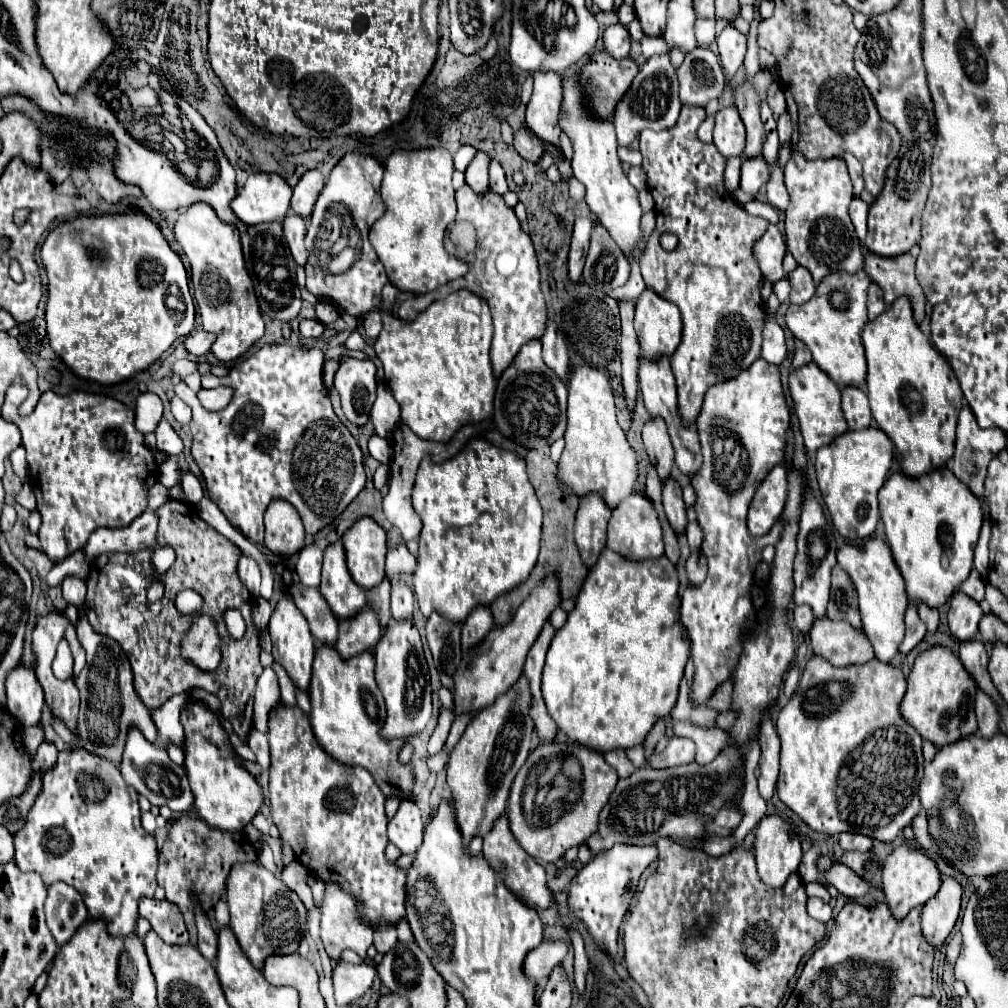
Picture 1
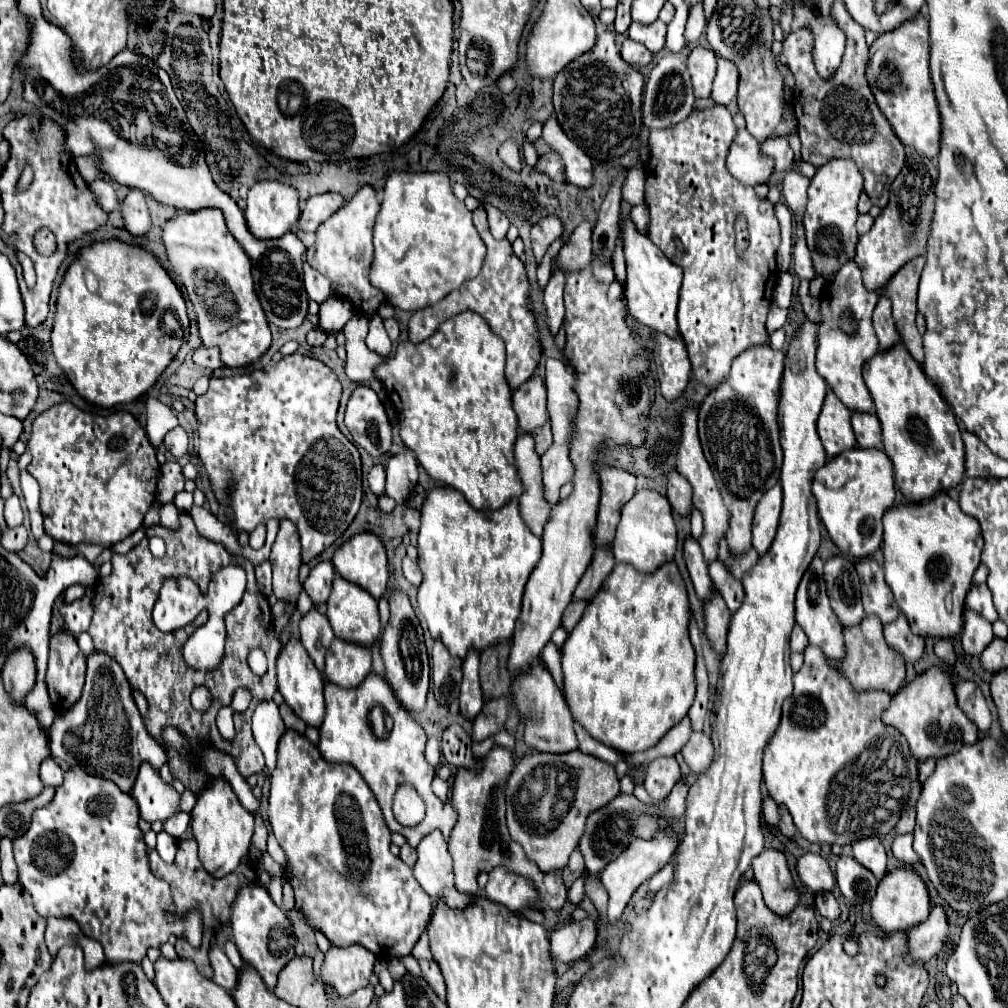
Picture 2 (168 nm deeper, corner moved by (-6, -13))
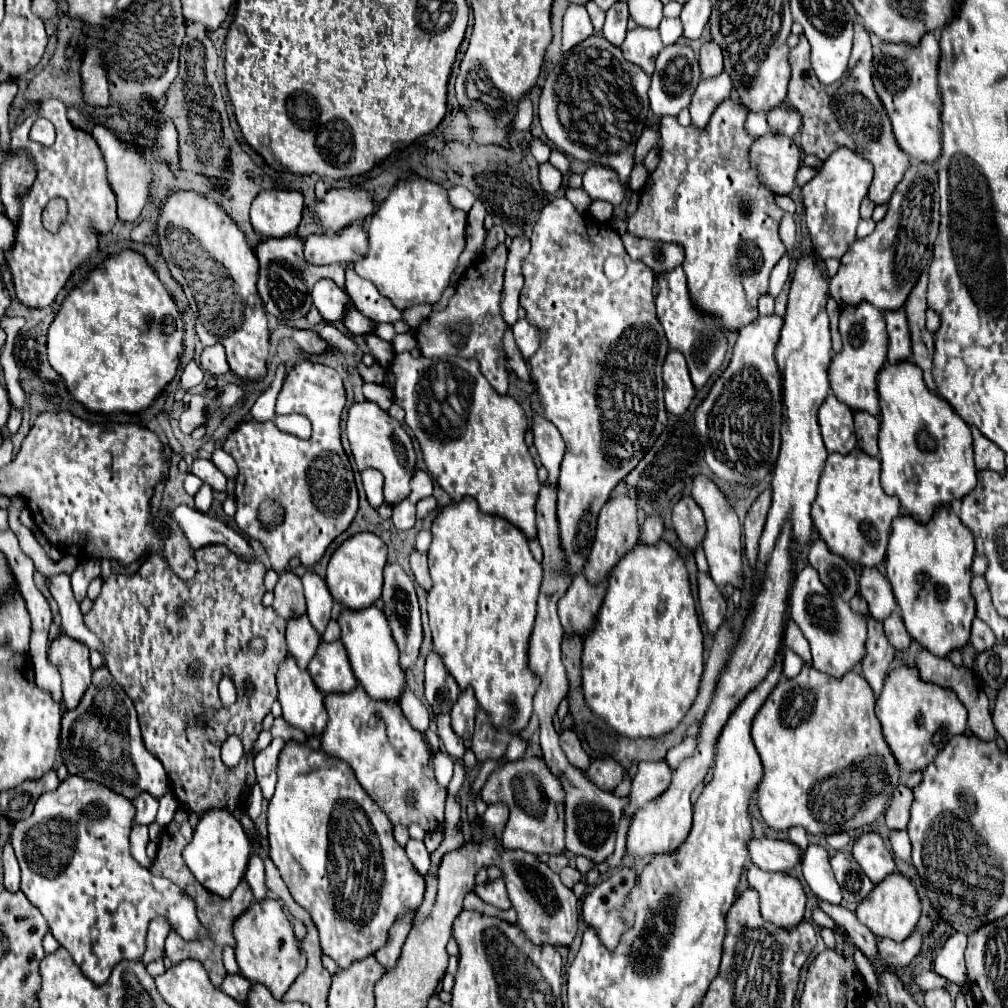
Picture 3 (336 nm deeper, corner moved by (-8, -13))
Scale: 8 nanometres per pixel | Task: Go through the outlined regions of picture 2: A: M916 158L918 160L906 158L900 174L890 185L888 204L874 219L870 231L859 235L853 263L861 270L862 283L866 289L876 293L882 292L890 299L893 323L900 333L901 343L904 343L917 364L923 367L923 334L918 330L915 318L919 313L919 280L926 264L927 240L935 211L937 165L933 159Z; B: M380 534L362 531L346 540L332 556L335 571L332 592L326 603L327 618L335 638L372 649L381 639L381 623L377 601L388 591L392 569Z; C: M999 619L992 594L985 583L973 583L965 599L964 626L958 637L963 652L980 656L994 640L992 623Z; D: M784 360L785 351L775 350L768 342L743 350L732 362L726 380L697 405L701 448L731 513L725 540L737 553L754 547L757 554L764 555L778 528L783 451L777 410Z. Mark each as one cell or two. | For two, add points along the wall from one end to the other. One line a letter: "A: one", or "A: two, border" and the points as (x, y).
A: two, border (924, 255), (917, 255), (910, 259), (887, 282), (882, 291)
B: two, border (335, 574), (338, 573), (345, 579), (362, 587), (376, 601)
C: two, border (965, 609), (970, 608), (991, 623)
D: two, border (778, 484), (772, 485), (761, 496), (754, 508), (750, 527), (750, 542), (752, 546)

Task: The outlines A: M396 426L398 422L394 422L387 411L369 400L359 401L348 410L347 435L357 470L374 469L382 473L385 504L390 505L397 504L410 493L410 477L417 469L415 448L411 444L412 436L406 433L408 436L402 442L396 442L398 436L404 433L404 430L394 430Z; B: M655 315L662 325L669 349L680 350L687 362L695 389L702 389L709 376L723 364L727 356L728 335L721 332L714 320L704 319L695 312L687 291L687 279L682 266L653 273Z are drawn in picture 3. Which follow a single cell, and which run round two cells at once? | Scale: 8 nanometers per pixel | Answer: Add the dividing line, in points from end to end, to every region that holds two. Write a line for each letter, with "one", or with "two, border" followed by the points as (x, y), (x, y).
A: one
B: one

